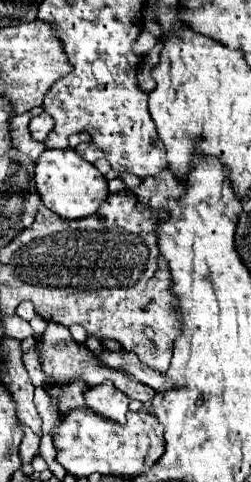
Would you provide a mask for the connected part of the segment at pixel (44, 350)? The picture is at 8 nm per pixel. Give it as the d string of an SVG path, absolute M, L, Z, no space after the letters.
M49 323L49 325L47 325L47 329L45 329L45 331L39 335L39 339L37 339L37 349L39 349L41 371L45 373L43 385L47 385L47 387L51 387L51 385L61 387L61 385L71 383L71 381L75 381L75 379L83 379L83 381L85 381L87 385L91 385L91 387L101 385L103 381L111 381L113 387L119 389L119 391L123 391L129 399L137 399L137 401L147 403L147 401L151 401L153 395L155 395L155 389L151 389L151 387L139 383L139 381L127 377L123 371L117 371L117 369L113 369L113 367L103 365L103 363L93 355L91 349L87 349L87 347L81 345L81 343L77 343L77 341L71 337L71 331L69 331L67 327L63 327L63 325L59 325L59 323Z

